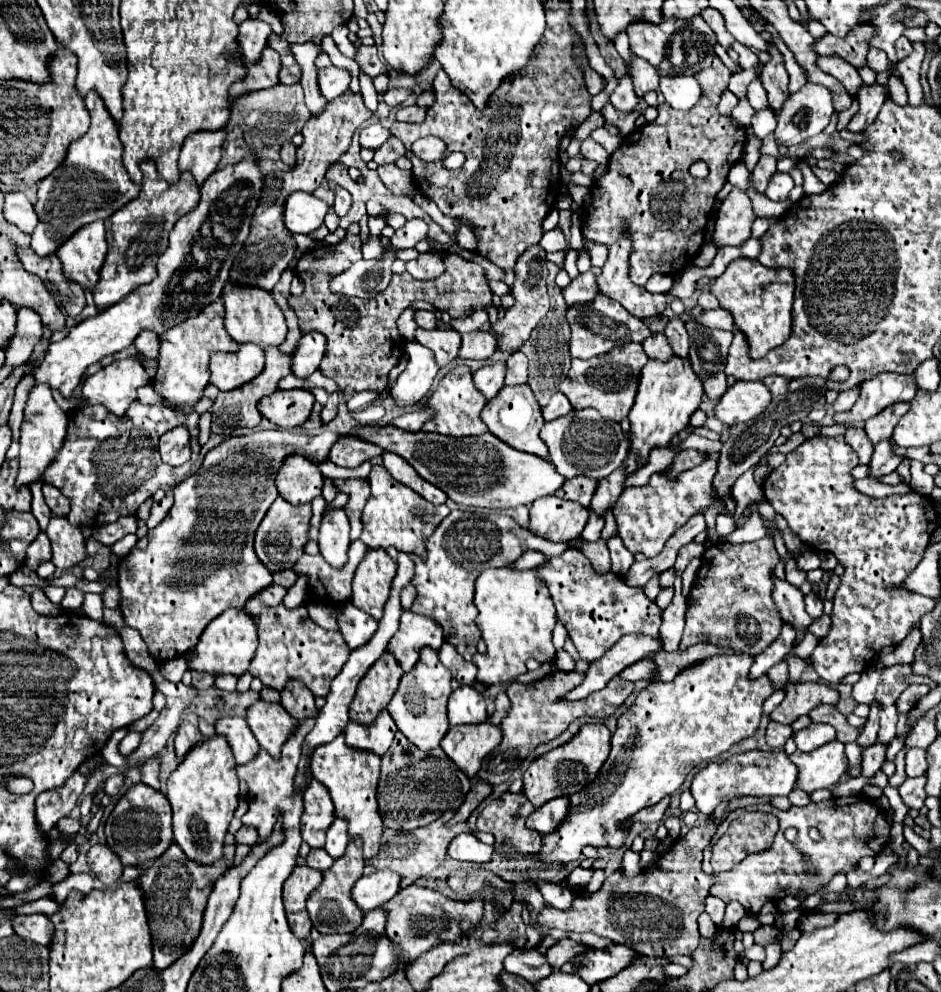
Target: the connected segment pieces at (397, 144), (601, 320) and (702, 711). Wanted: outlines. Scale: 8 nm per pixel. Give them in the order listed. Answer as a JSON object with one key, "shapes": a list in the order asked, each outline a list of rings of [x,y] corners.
{"shapes":[[[[390,136],[380,148],[376,148],[376,154],[374,154],[374,162],[376,164],[388,164],[388,162],[396,162],[400,156],[406,154],[406,148],[404,144],[396,138],[396,136]]],[[[596,294],[596,298],[590,304],[584,306],[572,306],[566,312],[566,320],[570,324],[570,358],[594,358],[610,352],[616,346],[622,346],[626,342],[644,342],[644,338],[650,336],[650,330],[642,324],[640,318],[634,318],[628,314],[618,302],[612,302],[606,294]]],[[[718,654],[696,666],[688,666],[668,684],[648,684],[644,690],[636,694],[632,706],[620,714],[618,730],[612,736],[612,750],[604,766],[600,768],[594,782],[590,782],[584,790],[570,796],[570,806],[580,806],[572,810],[568,820],[550,836],[544,838],[544,846],[540,850],[542,860],[546,862],[570,862],[576,860],[582,852],[582,846],[620,846],[624,842],[626,830],[620,824],[636,814],[638,810],[658,804],[664,796],[672,794],[688,776],[688,772],[708,760],[718,758],[732,744],[752,736],[758,730],[762,718],[762,704],[774,692],[774,684],[768,676],[750,680],[748,670],[754,658],[748,654]]]]}

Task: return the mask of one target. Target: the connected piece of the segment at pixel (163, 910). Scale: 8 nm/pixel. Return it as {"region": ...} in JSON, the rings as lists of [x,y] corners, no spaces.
{"region":[[[174,842],[174,846],[168,848],[160,858],[156,858],[152,866],[138,878],[144,890],[146,910],[152,912],[150,928],[152,928],[156,970],[168,968],[196,940],[200,932],[200,922],[202,922],[208,894],[212,892],[216,878],[220,878],[226,872],[226,868],[232,866],[232,856],[234,856],[234,844],[230,846],[226,844],[220,862],[214,862],[212,866],[198,866],[198,862],[192,862]]]}

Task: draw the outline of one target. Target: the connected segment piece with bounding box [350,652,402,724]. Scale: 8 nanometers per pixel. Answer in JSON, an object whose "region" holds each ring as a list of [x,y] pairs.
{"region":[[[384,652],[364,674],[360,686],[356,688],[356,698],[352,700],[350,718],[360,724],[370,724],[376,714],[386,708],[392,694],[398,688],[398,680],[402,676],[400,666],[396,666],[396,658]]]}

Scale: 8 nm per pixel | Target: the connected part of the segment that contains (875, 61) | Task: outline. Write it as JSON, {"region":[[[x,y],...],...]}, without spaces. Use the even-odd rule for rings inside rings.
{"region":[[[870,48],[868,52],[868,66],[878,74],[878,72],[890,72],[890,62],[882,50]]]}

